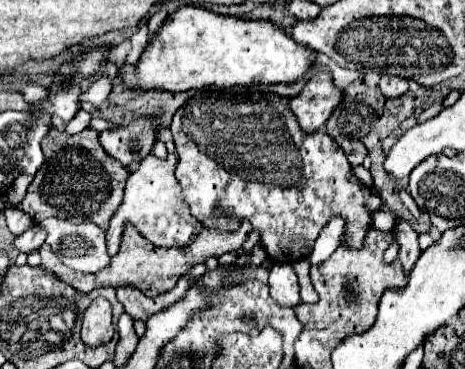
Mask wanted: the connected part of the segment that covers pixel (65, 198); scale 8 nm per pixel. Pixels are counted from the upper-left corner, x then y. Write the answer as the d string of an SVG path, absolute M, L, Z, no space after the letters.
M52 126L44 138L46 160L36 172L18 208L26 212L34 222L42 222L54 216L72 222L94 222L106 230L110 218L122 202L124 184L130 172L126 166L106 154L98 134L100 132L92 128L86 128L80 134L66 134Z

